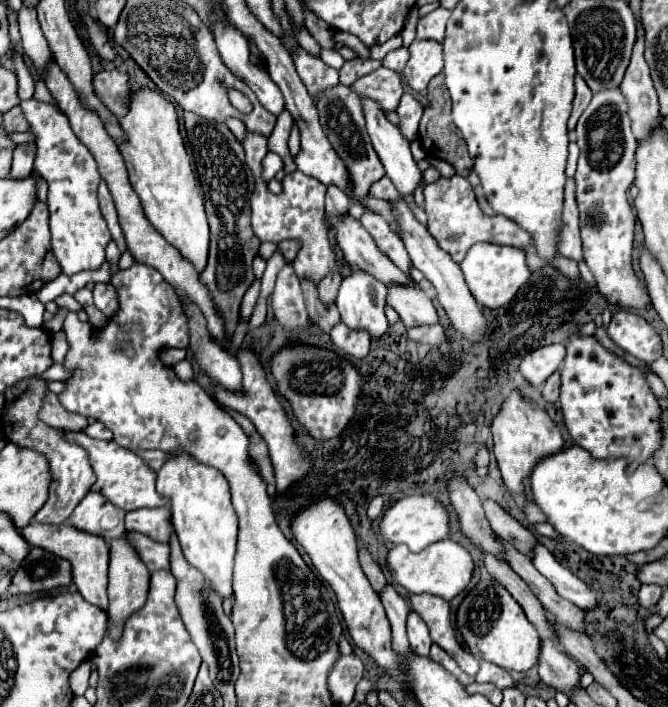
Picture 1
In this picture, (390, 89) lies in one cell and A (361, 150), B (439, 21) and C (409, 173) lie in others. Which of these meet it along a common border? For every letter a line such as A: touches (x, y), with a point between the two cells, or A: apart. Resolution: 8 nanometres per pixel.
A: touches (354, 90)
B: apart
C: touches (374, 100)

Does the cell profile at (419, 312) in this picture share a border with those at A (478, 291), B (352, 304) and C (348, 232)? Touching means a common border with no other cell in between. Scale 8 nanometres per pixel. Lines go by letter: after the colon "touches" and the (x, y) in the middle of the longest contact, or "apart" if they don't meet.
A: apart
B: touches (386, 295)
C: touches (401, 285)

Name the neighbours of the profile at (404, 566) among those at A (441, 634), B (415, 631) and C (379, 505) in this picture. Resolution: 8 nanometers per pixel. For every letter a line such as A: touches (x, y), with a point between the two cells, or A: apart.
A: touches (431, 594)
B: apart
C: apart

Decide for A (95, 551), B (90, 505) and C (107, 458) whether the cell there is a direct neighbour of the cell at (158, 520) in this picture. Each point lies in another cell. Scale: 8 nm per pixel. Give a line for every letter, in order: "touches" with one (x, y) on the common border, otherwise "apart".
A: apart
B: touches (124, 521)
C: touches (147, 507)

